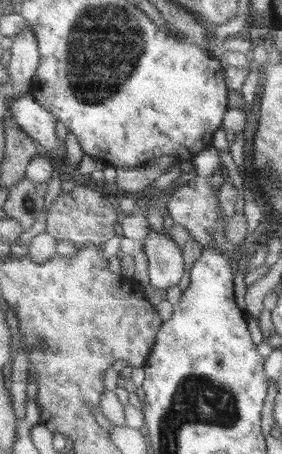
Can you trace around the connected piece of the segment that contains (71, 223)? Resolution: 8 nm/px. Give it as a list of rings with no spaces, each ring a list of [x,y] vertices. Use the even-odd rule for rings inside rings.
[[[78,179],[77,186],[73,191],[59,194],[49,209],[47,232],[54,235],[58,240],[69,240],[78,248],[87,245],[105,246],[109,239],[118,236],[117,224],[120,224],[121,217],[122,212],[117,204],[109,201],[108,196],[85,186],[85,180]]]

